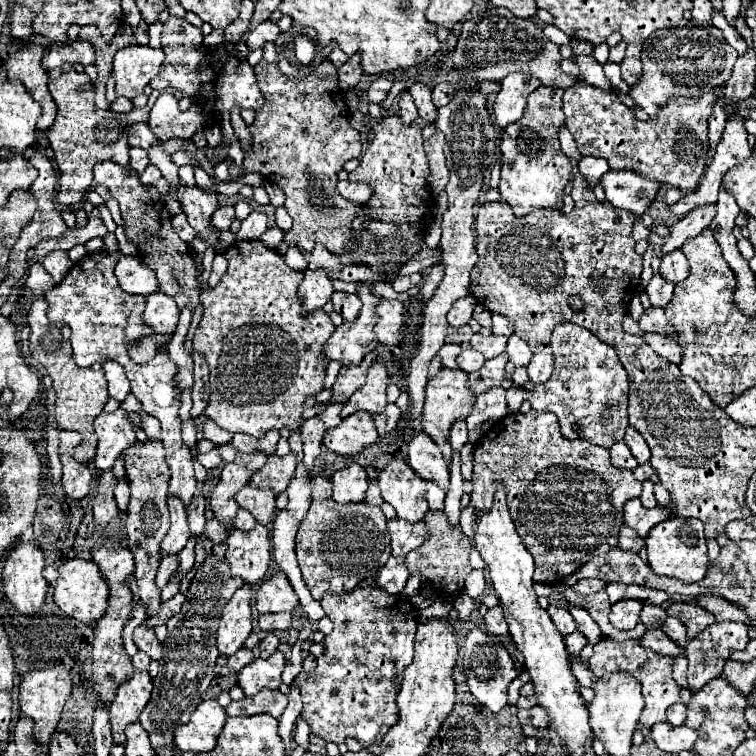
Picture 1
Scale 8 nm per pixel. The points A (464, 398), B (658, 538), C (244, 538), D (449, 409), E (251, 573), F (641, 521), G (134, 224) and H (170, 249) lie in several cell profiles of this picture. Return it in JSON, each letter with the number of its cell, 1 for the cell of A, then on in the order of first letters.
{"A":1,"B":2,"C":3,"D":1,"E":3,"F":4,"G":5,"H":5}

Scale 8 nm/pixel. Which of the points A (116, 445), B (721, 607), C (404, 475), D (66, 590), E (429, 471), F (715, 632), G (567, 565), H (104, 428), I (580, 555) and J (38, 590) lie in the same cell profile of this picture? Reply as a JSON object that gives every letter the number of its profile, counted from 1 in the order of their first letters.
{"A":1,"B":2,"C":3,"D":4,"E":5,"F":6,"G":7,"H":1,"I":7,"J":8}

